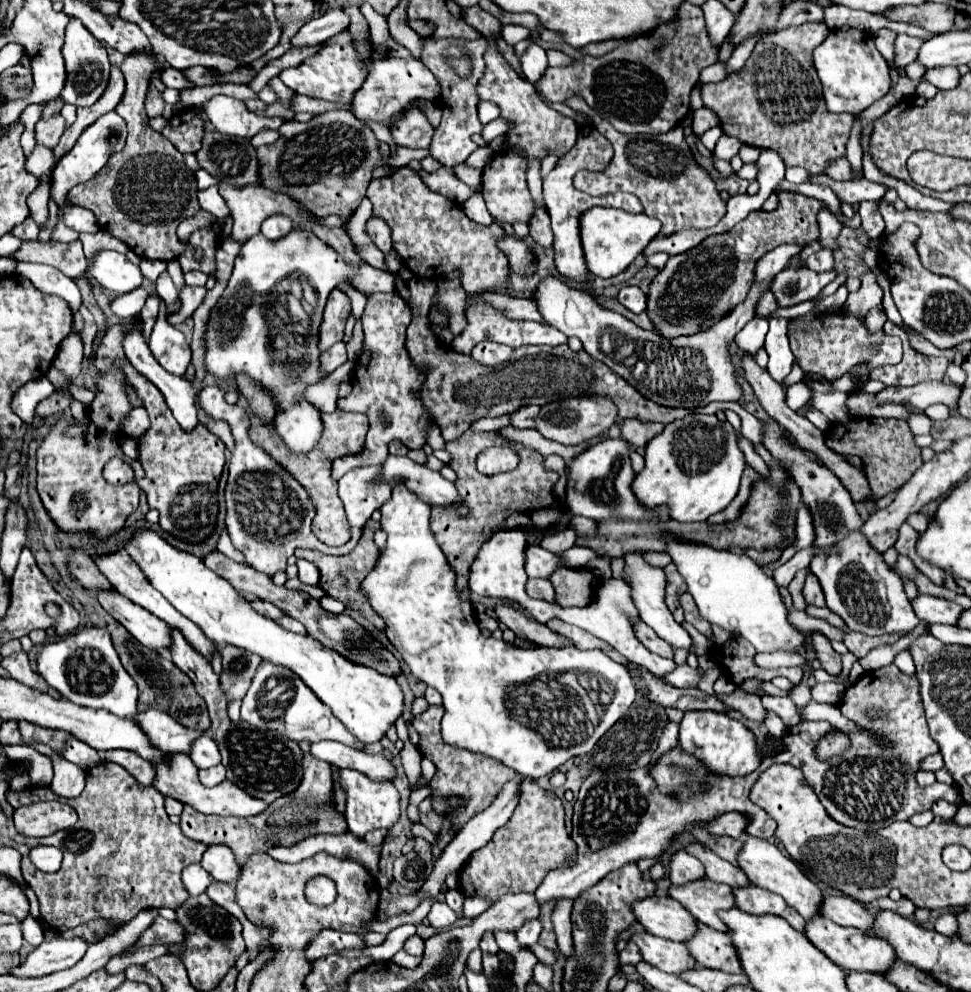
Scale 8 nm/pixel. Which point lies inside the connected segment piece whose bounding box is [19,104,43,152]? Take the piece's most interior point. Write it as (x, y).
(30, 117)

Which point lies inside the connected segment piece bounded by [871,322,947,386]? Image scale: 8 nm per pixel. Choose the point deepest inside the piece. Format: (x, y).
(914, 368)

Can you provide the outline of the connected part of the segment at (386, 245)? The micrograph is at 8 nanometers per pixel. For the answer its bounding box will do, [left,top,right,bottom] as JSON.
[367,218,393,254]

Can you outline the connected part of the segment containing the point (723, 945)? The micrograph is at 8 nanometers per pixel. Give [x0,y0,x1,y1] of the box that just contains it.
[685,924,743,974]

